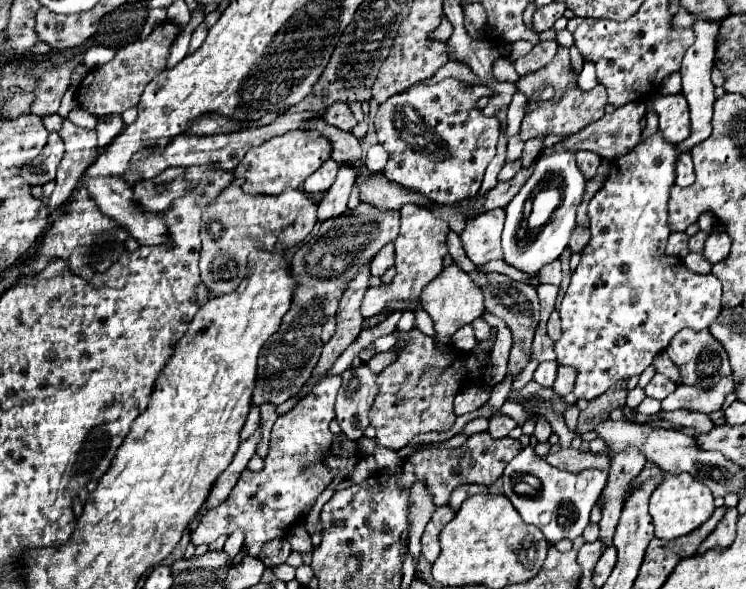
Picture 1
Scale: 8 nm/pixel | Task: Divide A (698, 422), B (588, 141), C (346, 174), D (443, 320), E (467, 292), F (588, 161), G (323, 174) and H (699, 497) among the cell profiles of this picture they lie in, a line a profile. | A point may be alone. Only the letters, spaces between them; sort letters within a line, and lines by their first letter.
A
B
C
D E
F
G
H

